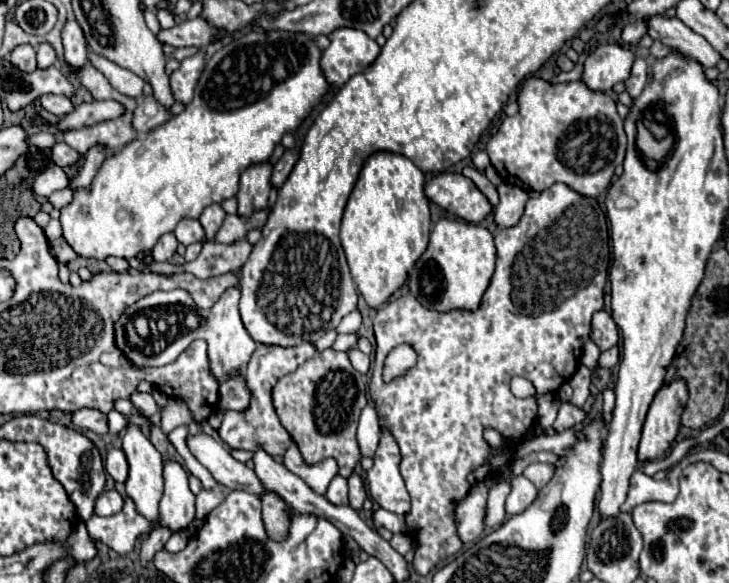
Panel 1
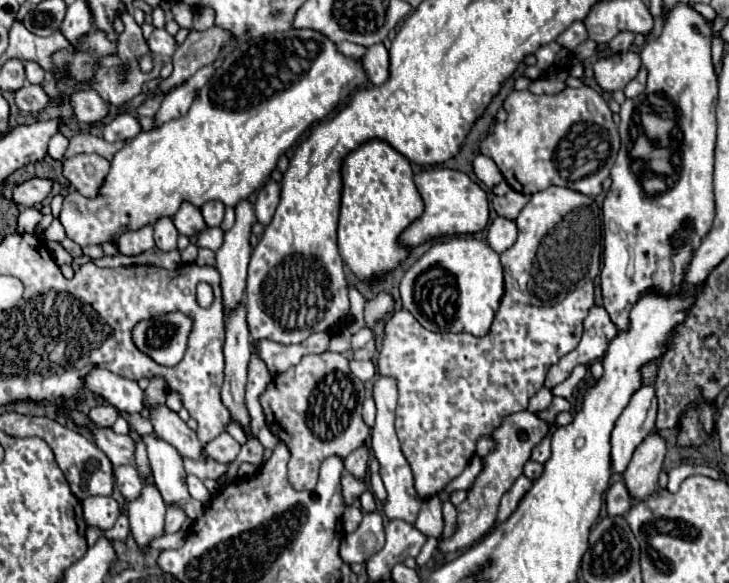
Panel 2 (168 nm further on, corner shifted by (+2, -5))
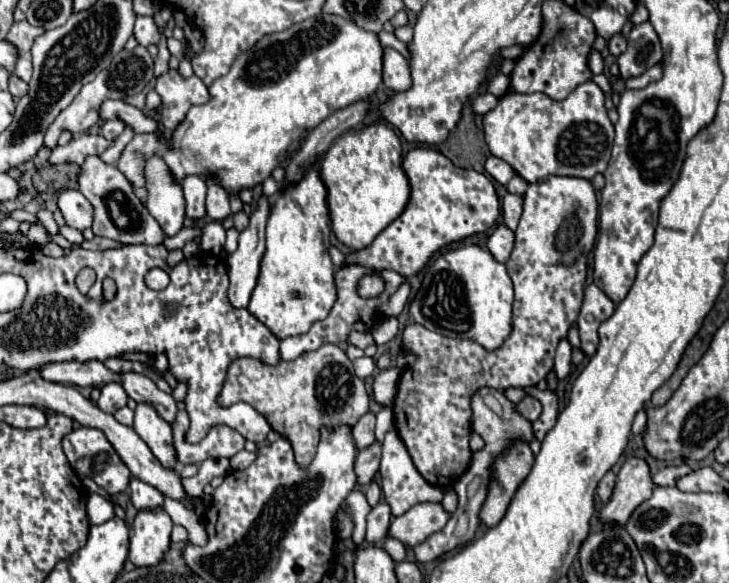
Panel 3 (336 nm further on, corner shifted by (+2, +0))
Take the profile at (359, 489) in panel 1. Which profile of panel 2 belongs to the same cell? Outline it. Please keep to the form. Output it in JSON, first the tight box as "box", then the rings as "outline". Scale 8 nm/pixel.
{"box":[345,445,369,479],"outline":[[[361,445],[357,451],[351,451],[345,457],[345,469],[355,475],[357,479],[365,479],[367,477],[367,461],[369,461],[369,449],[367,445]]]}

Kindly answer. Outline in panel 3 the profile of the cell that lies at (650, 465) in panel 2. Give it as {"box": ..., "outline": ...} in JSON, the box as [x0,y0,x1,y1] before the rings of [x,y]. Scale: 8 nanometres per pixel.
{"box":[601,456,653,524],"outline":[[[631,456],[623,462],[617,484],[613,490],[613,498],[601,508],[603,522],[621,522],[625,524],[631,512],[653,494],[653,478],[647,462],[643,458]]]}

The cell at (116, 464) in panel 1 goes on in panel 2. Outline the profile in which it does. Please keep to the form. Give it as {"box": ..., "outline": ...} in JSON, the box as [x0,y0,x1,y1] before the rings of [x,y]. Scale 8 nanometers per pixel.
{"box":[115,463,143,501],"outline":[[[133,463],[115,467],[115,485],[119,487],[119,491],[123,493],[123,497],[127,501],[133,501],[133,499],[137,499],[137,495],[141,495],[143,481]]]}

